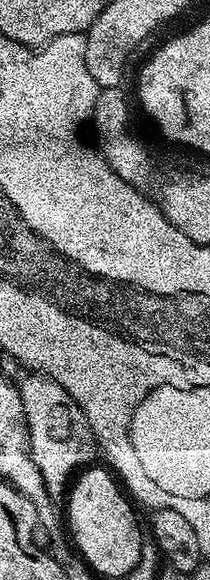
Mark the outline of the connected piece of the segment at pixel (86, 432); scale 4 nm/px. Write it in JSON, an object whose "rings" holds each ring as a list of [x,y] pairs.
{"rings":[[[28,374],[25,377],[24,381],[19,381],[18,387],[22,394],[22,406],[26,410],[32,457],[42,470],[49,496],[63,497],[74,473],[93,463],[92,455],[98,452],[96,437],[78,402],[74,402],[72,395],[58,386],[58,382],[39,374]]]}

